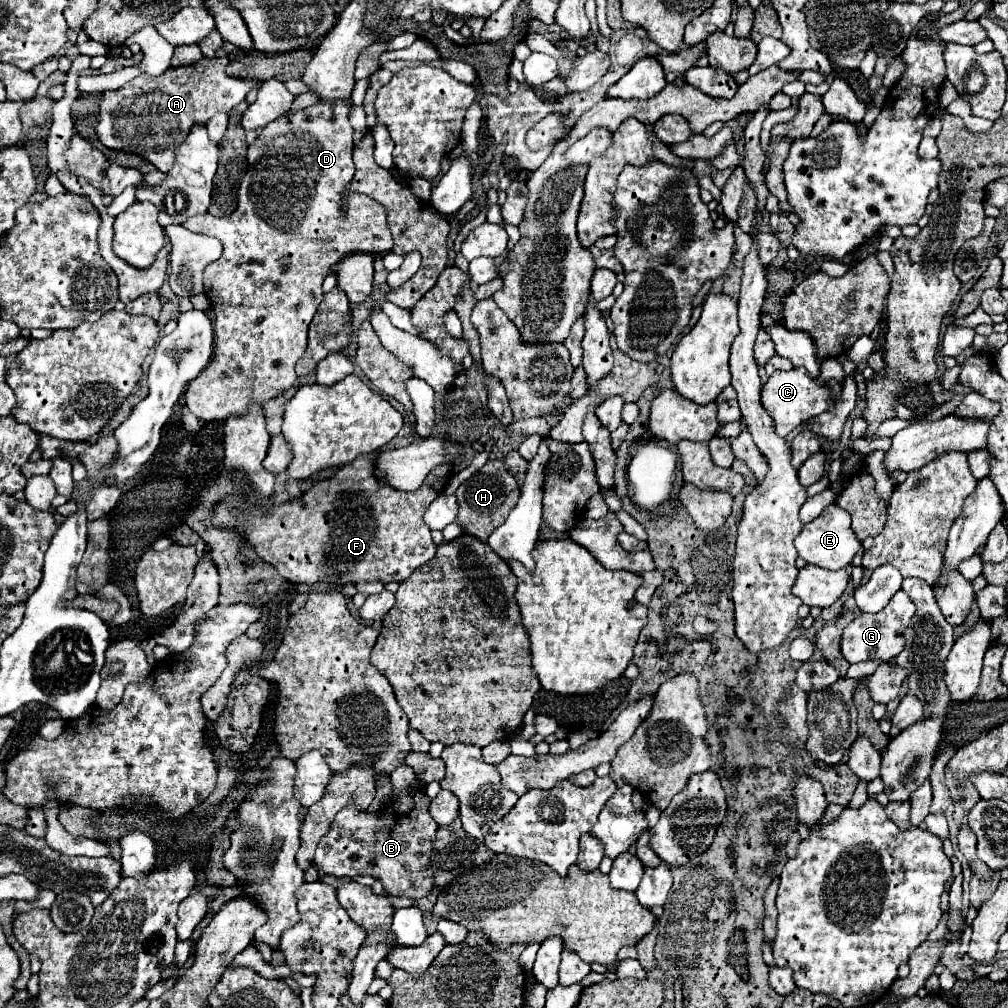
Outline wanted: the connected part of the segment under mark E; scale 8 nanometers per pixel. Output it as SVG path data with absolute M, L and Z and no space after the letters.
M830 504L816 520L804 524L800 536L796 538L796 550L798 554L814 566L826 568L826 570L838 570L852 562L854 554L860 550L860 540L856 538L852 526L850 526L850 514L836 504Z

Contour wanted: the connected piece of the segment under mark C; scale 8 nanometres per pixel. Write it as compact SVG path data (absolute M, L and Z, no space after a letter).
M792 368L788 372L776 370L762 388L762 406L776 422L776 432L782 438L788 436L804 420L826 412L826 400L828 400L826 388L822 388L822 384L814 384L814 380L810 380L810 376L806 376L804 368Z

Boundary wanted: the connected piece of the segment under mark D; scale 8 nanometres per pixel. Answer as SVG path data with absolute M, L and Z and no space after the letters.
M330 100L330 102L318 102L306 110L300 110L292 116L282 116L274 122L270 122L268 126L264 126L262 134L248 146L248 170L240 182L238 188L238 206L230 216L212 216L212 214L202 214L196 218L186 220L182 226L188 228L190 232L196 234L204 234L204 236L214 236L222 242L224 246L224 254L206 266L204 270L204 294L210 300L210 306L214 310L214 356L210 360L210 364L194 378L186 384L186 392L184 392L184 400L186 406L190 408L190 412L194 412L198 418L210 422L210 420L226 420L230 416L244 416L250 408L250 404L266 404L268 400L272 400L274 396L280 396L282 392L286 392L294 382L296 382L296 372L294 366L296 362L302 358L304 350L306 350L306 334L308 334L308 324L312 322L312 316L318 310L318 304L322 302L322 282L324 278L332 272L332 266L338 264L346 254L352 252L366 252L366 254L386 254L392 250L392 234L388 230L386 224L386 212L384 208L376 202L370 200L366 194L360 192L350 192L350 180L356 172L354 160L352 160L352 152L354 152L354 130L350 126L350 114L352 110L352 100Z

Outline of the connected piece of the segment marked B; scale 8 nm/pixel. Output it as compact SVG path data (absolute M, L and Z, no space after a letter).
M418 778L410 782L400 794L386 806L386 810L358 810L350 800L334 818L332 828L320 840L312 864L320 874L330 876L356 876L366 874L382 882L390 896L402 896L420 900L428 896L434 886L432 854L436 844L438 824L430 810L430 798L426 796L426 784Z

